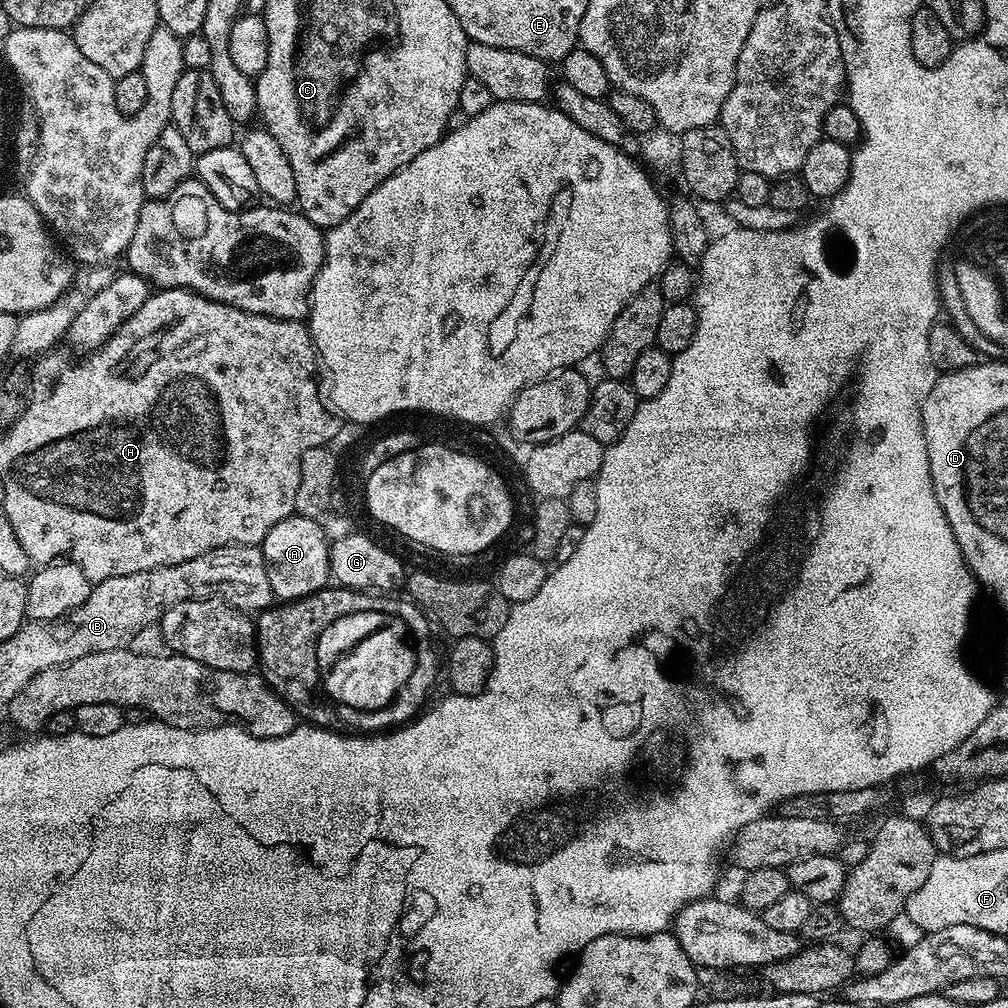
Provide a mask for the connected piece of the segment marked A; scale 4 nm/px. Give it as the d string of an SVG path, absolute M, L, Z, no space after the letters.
M293 514L278 522L278 526L274 526L270 534L266 534L262 545L273 597L280 602L297 600L325 587L329 583L332 570L328 557L329 547L329 533L318 521Z

